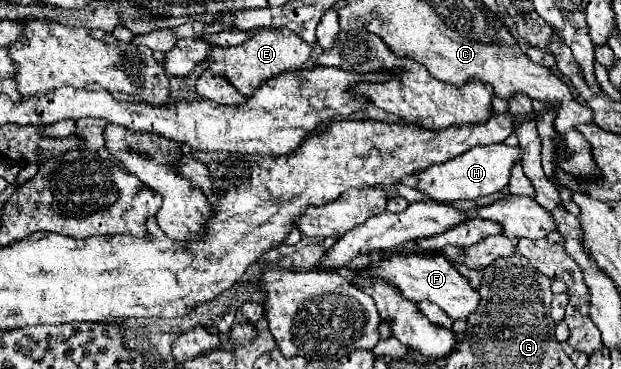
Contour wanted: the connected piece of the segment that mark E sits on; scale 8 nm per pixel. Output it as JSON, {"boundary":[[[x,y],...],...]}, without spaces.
{"boundary":[[[260,29],[254,33],[254,37],[238,47],[216,47],[212,49],[208,63],[216,75],[222,75],[224,79],[230,81],[230,85],[234,85],[238,89],[238,93],[242,93],[246,99],[252,97],[254,89],[264,81],[270,79],[282,71],[294,71],[294,69],[302,69],[306,65],[306,61],[310,59],[310,47],[296,37],[294,33],[290,33],[288,29]]]}

